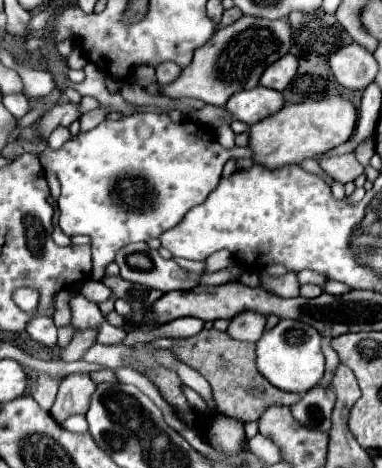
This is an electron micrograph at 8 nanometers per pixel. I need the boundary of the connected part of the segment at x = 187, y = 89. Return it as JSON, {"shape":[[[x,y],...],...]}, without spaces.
{"shape":[[[242,16],[234,24],[220,28],[214,36],[194,52],[192,62],[182,68],[180,76],[160,86],[160,94],[168,98],[196,98],[212,106],[226,106],[228,98],[238,90],[258,86],[264,72],[264,62],[270,66],[290,50],[290,24],[288,20],[264,20]]]}

